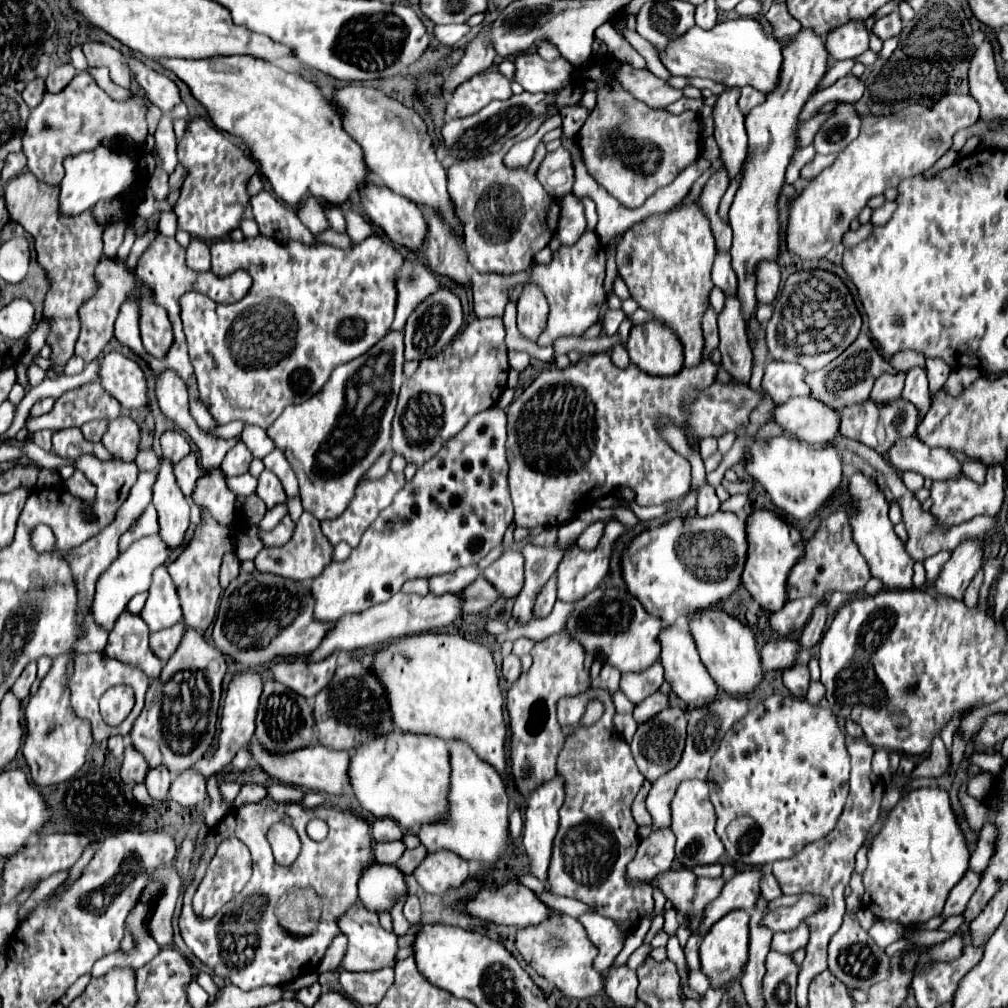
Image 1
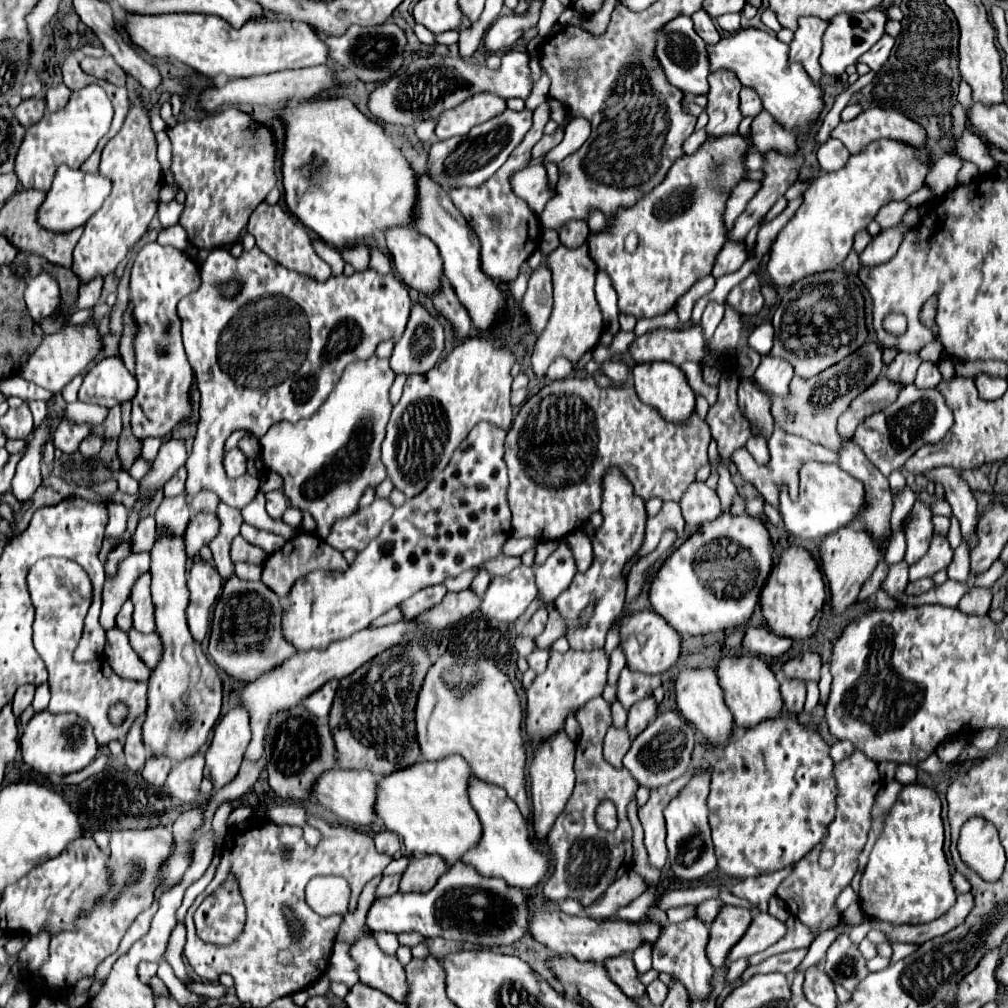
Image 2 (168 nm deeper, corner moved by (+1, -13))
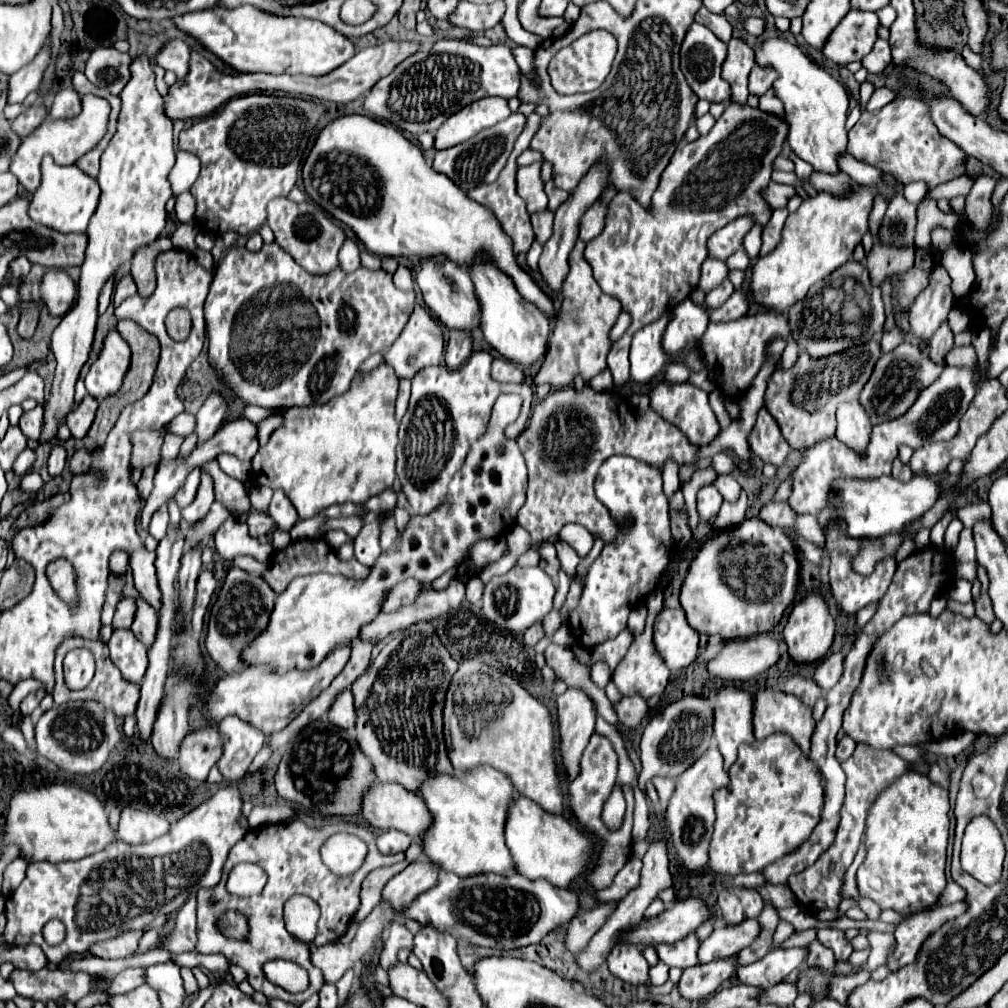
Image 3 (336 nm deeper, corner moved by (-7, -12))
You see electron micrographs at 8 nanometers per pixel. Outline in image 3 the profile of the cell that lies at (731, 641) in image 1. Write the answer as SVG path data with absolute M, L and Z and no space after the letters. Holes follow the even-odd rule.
M758 690L756 692L756 710L754 710L754 734L756 740L766 740L772 734L786 734L790 736L804 754L810 752L810 740L816 728L816 720L812 718L812 710L798 702L798 698L790 694L782 694L780 690Z

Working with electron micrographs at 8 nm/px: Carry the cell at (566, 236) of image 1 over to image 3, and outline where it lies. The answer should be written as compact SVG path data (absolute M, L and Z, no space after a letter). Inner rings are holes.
M604 200L594 202L594 206L582 216L580 240L590 242L592 238L596 238L606 226L606 214L608 214L608 202L604 202Z

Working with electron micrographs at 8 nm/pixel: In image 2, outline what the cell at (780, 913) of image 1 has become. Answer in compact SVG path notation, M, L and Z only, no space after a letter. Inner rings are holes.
M770 913L754 915L746 935L730 951L730 961L736 961L740 957L750 957L754 953L760 953L760 951L768 949L770 945L780 941L786 935L786 931L788 931L786 923L772 917Z

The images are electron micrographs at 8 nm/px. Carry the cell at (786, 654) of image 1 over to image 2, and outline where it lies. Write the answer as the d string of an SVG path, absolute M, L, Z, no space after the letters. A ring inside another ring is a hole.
M802 653L800 657L794 657L782 665L782 673L792 679L802 679L802 681L818 681L820 679L820 667L822 659L818 653Z

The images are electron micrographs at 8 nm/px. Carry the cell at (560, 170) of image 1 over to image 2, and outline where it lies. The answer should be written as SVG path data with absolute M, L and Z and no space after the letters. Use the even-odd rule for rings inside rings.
M530 165L524 171L514 173L512 187L518 197L522 197L522 199L526 199L526 203L530 203L530 207L536 211L536 215L540 215L544 211L546 203L556 195L556 187L550 185L548 173L542 165Z

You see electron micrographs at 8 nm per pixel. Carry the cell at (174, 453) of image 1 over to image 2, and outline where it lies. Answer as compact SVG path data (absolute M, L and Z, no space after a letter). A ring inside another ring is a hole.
M180 467L180 469L176 471L176 475L164 485L164 495L166 495L166 497L178 495L178 493L184 489L184 483L186 483L186 467Z

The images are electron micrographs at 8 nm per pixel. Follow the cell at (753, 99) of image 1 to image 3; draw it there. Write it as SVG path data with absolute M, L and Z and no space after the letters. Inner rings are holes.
M754 64L752 72L750 72L750 92L756 94L756 96L762 96L774 82L776 78L776 72L772 66L760 66L760 64Z

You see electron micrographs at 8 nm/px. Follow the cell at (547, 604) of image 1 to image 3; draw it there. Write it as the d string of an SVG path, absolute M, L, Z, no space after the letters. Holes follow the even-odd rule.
M538 622L538 624L530 626L530 628L524 632L524 644L526 644L526 646L530 646L530 648L534 648L534 646L536 646L536 642L538 642L542 636L544 636L542 622Z

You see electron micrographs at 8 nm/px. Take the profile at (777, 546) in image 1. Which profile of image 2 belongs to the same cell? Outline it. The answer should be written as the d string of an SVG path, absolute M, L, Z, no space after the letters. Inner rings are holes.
M788 545L782 551L780 559L774 563L758 599L760 613L766 619L768 627L776 635L784 635L792 639L806 639L818 627L824 601L826 601L826 591L824 591L820 565L804 547Z

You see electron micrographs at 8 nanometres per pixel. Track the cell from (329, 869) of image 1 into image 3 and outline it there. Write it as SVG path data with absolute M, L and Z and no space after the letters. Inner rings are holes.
M288 820L288 822L278 822L278 824L268 824L268 826L258 826L254 830L250 830L250 834L246 834L246 838L242 838L242 842L238 842L222 868L222 880L214 890L198 890L196 900L198 900L198 944L196 944L196 952L200 954L224 954L228 960L232 960L232 964L242 966L248 972L248 982L262 994L266 994L266 998L280 998L288 1004L296 1004L300 1006L302 1002L306 1002L312 994L316 994L320 990L322 982L322 974L318 974L318 970L314 970L314 966L310 966L310 950L308 944L292 938L292 934L286 930L284 924L284 904L290 896L294 894L312 894L312 900L320 906L320 920L318 920L318 934L314 938L314 946L324 946L330 942L336 942L346 930L348 924L352 920L352 914L356 914L358 904L360 904L360 886L362 880L376 870L378 866L386 866L386 864L396 864L400 860L406 858L404 852L398 854L382 854L376 848L376 836L366 830L364 826L356 826L352 822L338 822L338 824L328 824L322 830L312 830L308 828L304 822L298 820ZM336 832L348 832L358 836L360 840L364 840L370 848L370 854L366 858L366 864L352 876L348 878L338 878L334 876L324 862L320 862L320 846ZM240 862L252 862L258 864L266 874L268 874L268 884L266 888L258 894L258 896L250 896L250 898L242 898L242 896L234 896L226 890L226 874ZM210 898L216 898L218 904L210 904ZM227 911L242 912L248 918L248 936L244 940L236 940L236 938L228 938L224 936L218 929L218 919ZM276 958L284 958L284 960L292 960L298 966L302 966L308 972L310 978L310 986L300 992L300 994L290 994L284 988L270 984L262 972L262 964L268 960L276 960Z

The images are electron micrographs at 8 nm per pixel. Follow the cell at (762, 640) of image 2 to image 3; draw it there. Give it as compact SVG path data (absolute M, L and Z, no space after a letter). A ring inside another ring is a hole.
M760 634L726 642L718 656L706 664L706 670L714 678L744 682L766 672L778 656L778 640L772 634Z

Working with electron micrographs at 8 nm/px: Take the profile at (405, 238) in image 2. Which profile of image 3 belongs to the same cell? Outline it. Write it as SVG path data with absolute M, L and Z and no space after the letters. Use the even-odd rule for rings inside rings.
M428 258L428 260L422 260L420 268L416 270L416 282L422 290L426 306L432 310L432 314L440 318L440 322L448 330L474 332L476 328L480 328L482 310L480 310L470 274L466 270L454 266L454 262L446 262L446 258Z

